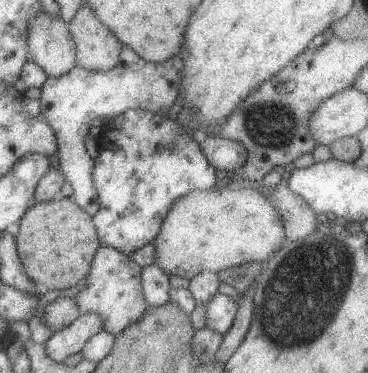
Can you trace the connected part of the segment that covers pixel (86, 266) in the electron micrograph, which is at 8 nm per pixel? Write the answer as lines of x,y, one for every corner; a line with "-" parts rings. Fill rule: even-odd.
74,197
38,202
22,220
17,243
28,276
43,291
63,292
89,278
93,262
103,244
94,215
77,204

